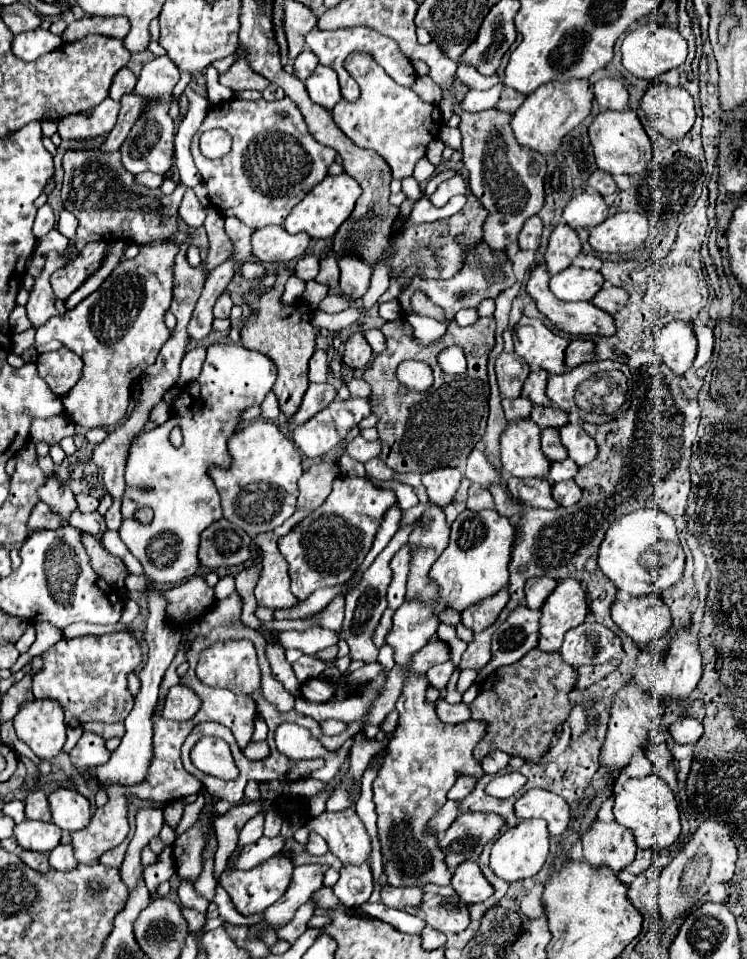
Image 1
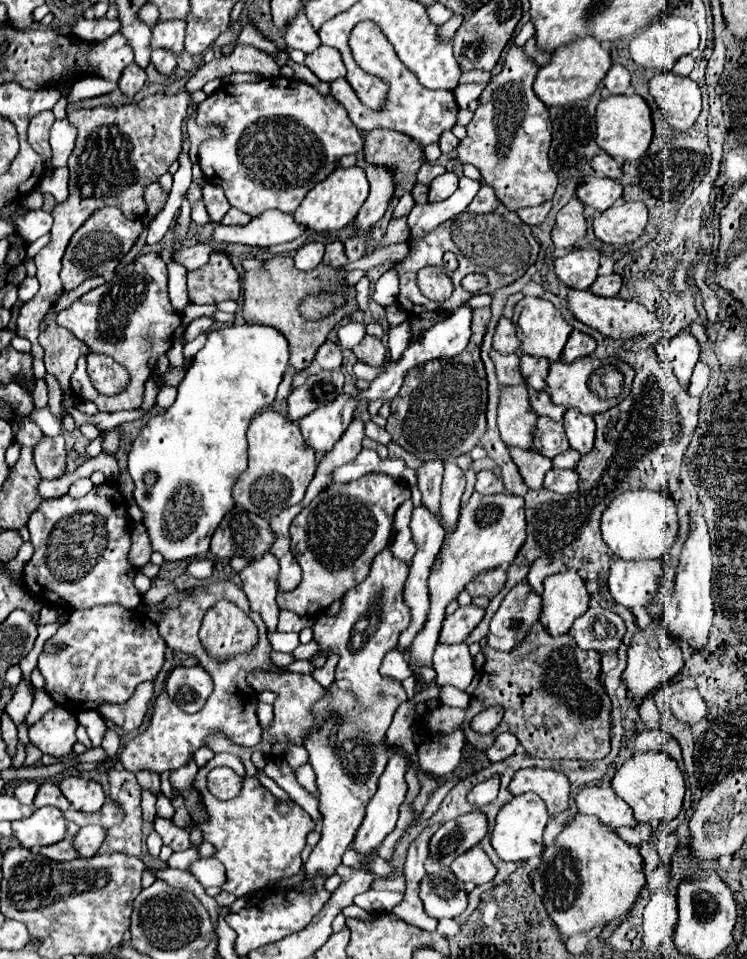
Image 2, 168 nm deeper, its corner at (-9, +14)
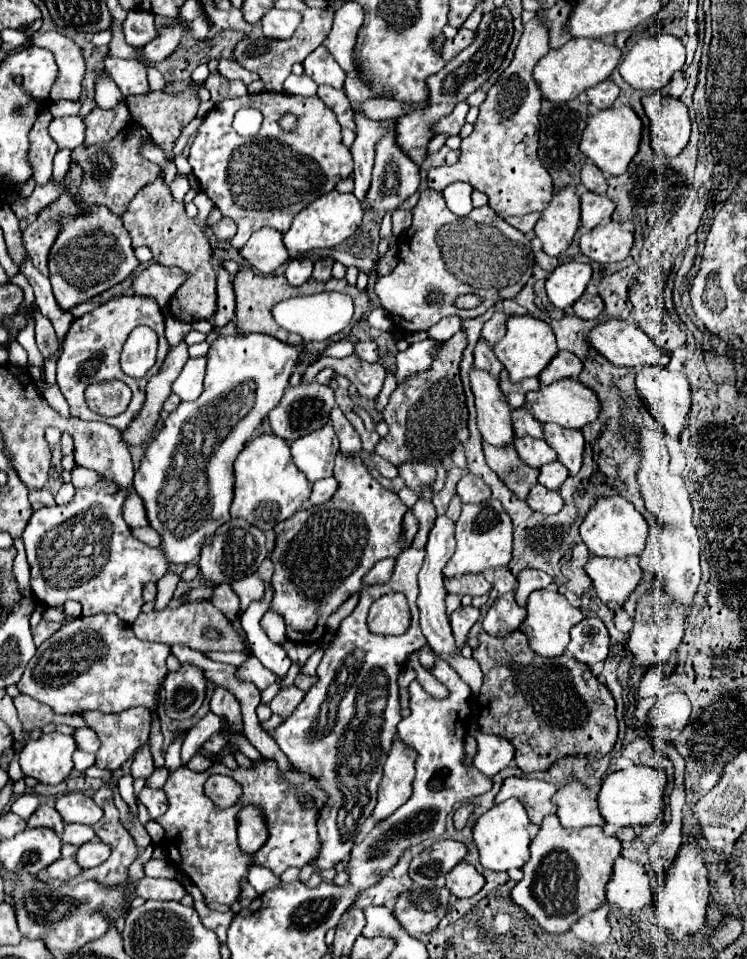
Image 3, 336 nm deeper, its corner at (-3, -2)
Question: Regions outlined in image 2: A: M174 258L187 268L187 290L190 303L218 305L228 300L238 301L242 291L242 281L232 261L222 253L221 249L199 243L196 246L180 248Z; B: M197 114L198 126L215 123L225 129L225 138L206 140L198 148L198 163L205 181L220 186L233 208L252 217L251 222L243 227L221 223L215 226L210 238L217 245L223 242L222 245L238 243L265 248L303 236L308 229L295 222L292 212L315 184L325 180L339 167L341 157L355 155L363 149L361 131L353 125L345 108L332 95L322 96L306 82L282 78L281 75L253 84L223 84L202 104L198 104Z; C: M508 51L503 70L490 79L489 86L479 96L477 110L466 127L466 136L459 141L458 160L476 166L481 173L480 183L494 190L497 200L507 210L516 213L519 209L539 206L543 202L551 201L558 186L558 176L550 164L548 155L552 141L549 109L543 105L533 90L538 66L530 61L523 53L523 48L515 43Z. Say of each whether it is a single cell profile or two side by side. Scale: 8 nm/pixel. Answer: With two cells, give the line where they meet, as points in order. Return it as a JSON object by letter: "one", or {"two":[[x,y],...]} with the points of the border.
{"A":{"two":[[216,249],[200,267],[196,270],[188,271]]},"B":{"two":[[291,214],[272,208],[252,217]]},"C":"one"}

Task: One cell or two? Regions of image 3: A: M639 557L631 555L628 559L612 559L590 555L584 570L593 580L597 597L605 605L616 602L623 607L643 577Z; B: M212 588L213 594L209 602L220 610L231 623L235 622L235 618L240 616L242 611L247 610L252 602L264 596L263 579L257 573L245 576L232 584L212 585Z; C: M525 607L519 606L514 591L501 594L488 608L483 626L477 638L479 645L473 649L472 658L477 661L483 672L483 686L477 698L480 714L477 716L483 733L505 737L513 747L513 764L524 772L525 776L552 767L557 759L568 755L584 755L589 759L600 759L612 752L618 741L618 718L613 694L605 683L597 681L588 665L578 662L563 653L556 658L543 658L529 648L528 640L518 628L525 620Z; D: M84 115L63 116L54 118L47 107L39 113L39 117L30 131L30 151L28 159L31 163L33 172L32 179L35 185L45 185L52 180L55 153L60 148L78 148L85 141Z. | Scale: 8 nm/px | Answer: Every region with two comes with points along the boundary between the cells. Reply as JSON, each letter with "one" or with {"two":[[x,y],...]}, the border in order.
{"A":"one","B":{"two":[[230,584],[229,586],[239,600],[239,609],[241,611]]},"C":{"two":[[483,630],[498,637],[506,635],[515,629],[517,630]]},"D":{"two":[[54,118],[47,128],[48,133],[59,148]]}}

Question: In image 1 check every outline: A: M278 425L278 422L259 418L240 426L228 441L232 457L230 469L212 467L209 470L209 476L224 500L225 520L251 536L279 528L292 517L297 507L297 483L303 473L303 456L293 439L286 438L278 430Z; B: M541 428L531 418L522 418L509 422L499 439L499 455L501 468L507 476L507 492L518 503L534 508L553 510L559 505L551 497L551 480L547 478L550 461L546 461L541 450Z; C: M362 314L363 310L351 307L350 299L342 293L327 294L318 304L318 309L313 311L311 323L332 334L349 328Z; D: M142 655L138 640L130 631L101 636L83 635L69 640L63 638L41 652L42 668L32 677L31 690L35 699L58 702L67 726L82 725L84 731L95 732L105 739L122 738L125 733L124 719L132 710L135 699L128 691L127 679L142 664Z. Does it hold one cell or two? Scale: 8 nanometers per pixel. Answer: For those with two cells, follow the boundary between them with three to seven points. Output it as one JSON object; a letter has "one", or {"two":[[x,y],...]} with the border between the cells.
{"A":"one","B":{"two":[[508,475],[517,477],[546,477]]},"C":{"two":[[350,307],[348,306],[334,313],[318,309]]},"D":{"two":[[123,723],[121,721],[104,722],[93,720],[82,725]]}}

